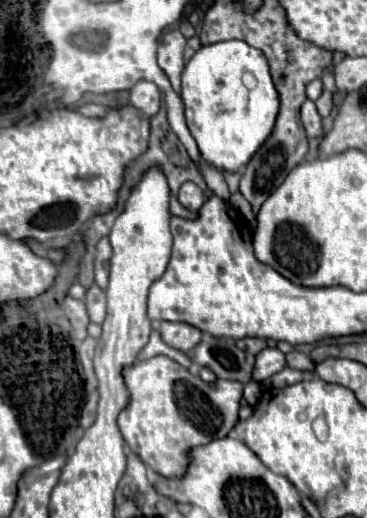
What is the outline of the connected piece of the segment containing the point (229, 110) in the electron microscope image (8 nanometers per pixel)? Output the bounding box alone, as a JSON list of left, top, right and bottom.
[181,41,279,171]

